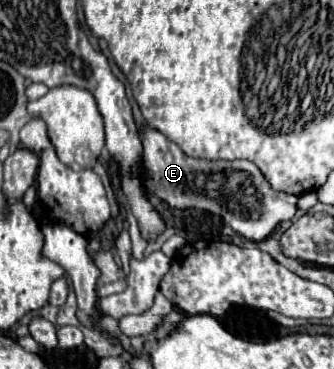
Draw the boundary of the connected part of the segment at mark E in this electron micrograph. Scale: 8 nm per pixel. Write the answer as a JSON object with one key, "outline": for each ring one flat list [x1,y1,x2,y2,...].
{"outline":[[145,125,143,137,143,175,149,195,161,197,165,203,177,209,203,209,221,215,239,235,249,241,263,241,271,231,295,215,297,197,281,191,273,191,263,179,261,171,251,161,207,161,185,155,163,133]]}

